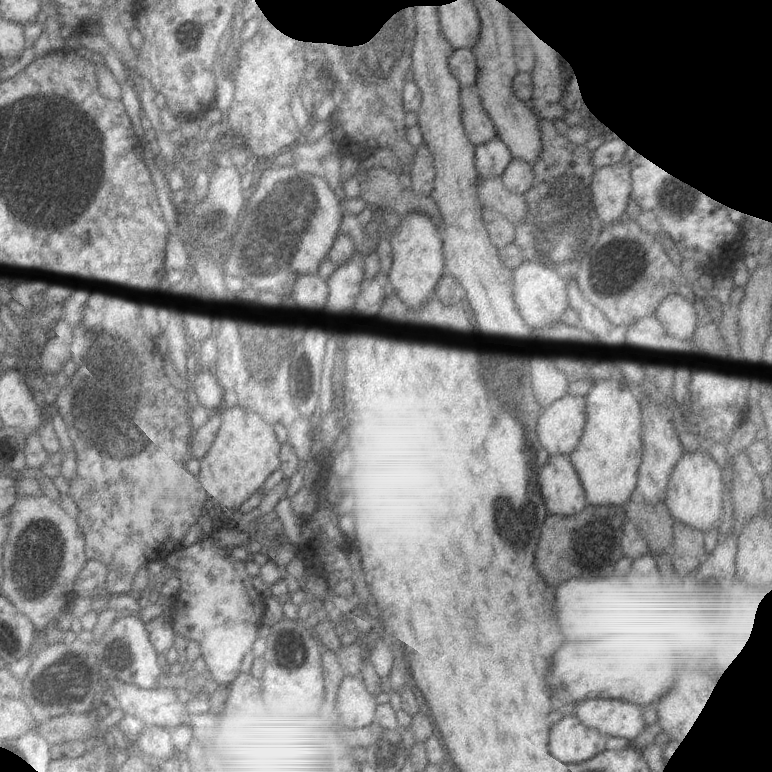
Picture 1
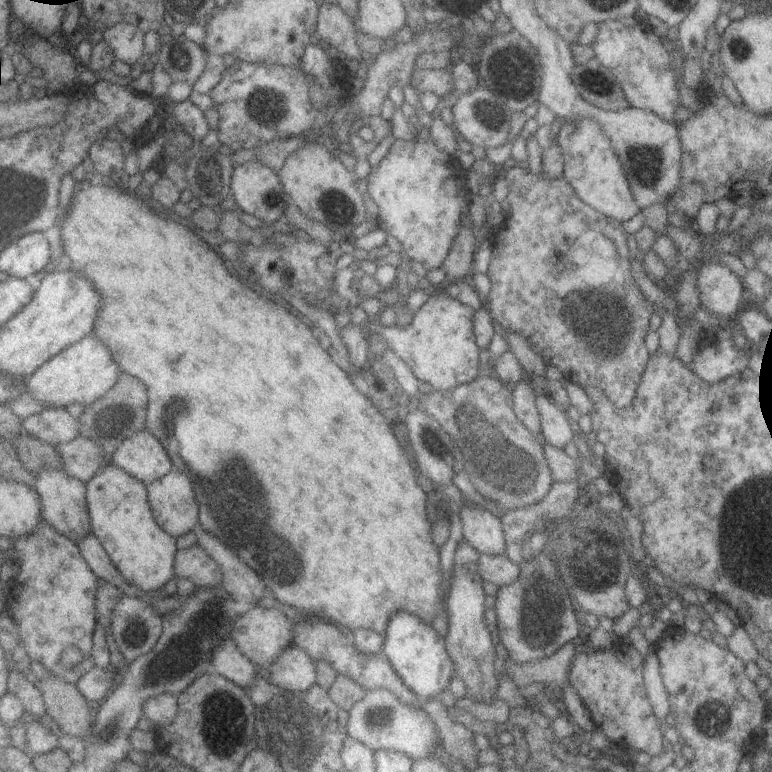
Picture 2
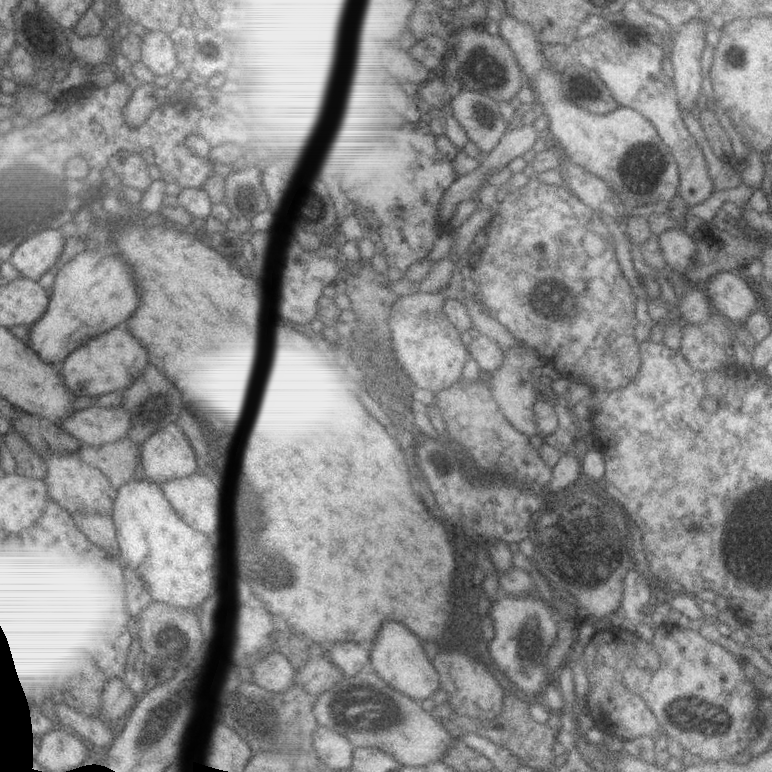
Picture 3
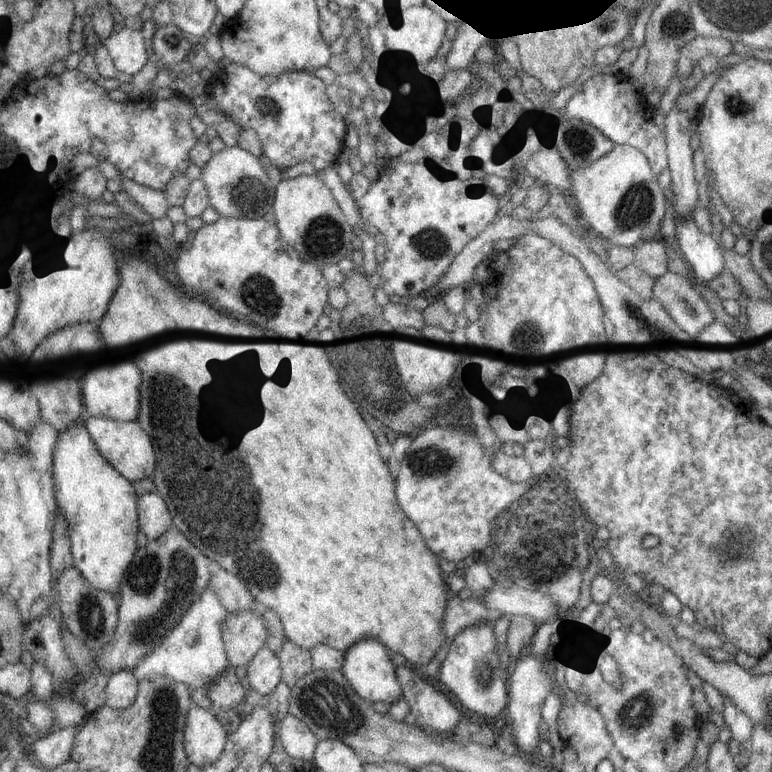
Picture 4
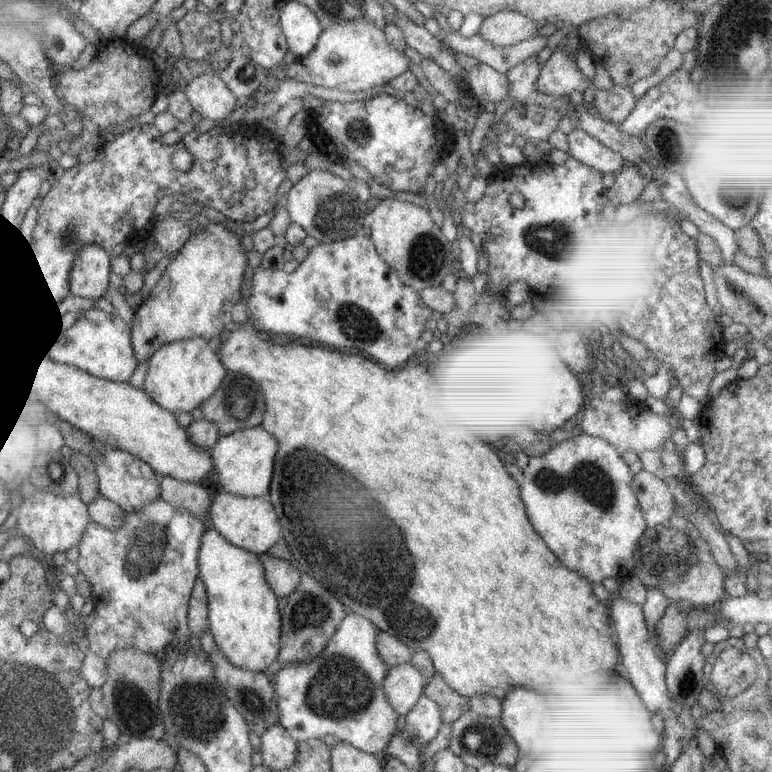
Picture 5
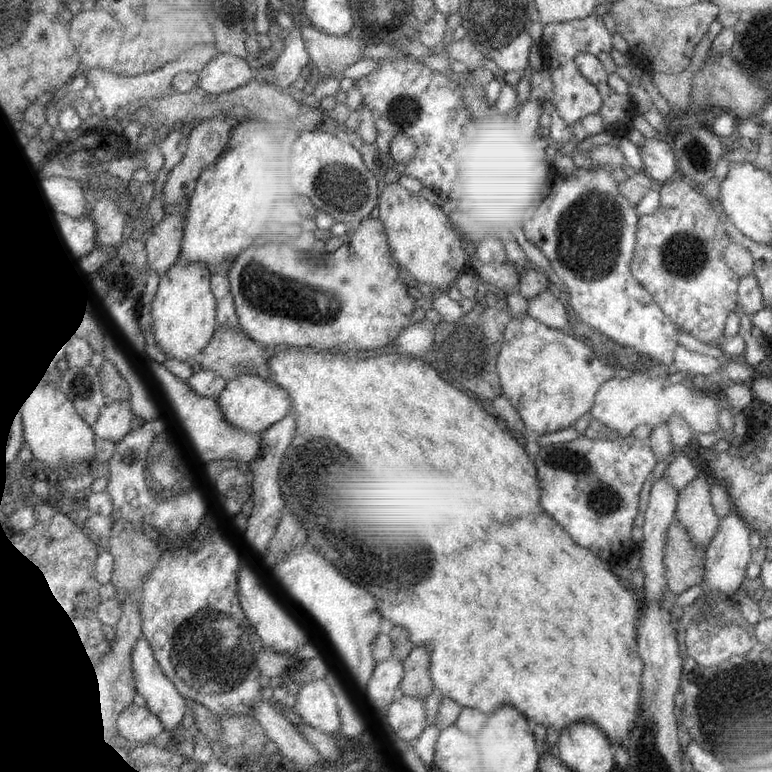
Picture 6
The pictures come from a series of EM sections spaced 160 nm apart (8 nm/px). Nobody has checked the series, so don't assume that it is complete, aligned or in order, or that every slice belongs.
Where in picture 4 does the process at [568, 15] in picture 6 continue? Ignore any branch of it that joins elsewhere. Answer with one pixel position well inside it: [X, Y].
[414, 36]

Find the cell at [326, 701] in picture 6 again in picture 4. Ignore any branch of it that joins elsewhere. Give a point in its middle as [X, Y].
[121, 689]

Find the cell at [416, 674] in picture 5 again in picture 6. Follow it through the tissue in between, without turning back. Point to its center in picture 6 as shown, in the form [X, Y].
[382, 689]

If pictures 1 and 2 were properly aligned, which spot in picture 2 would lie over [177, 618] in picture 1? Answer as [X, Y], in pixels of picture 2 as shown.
[450, 176]

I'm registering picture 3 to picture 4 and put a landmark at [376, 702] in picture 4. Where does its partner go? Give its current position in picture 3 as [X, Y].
[419, 705]

